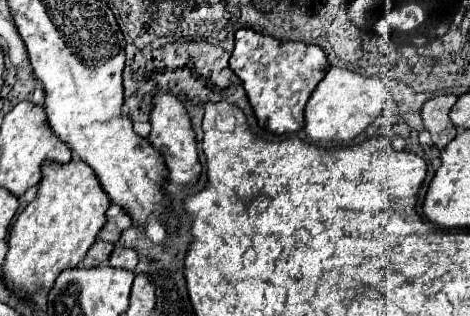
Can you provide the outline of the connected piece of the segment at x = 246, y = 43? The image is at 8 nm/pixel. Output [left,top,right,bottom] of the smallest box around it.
[230,30,330,134]

